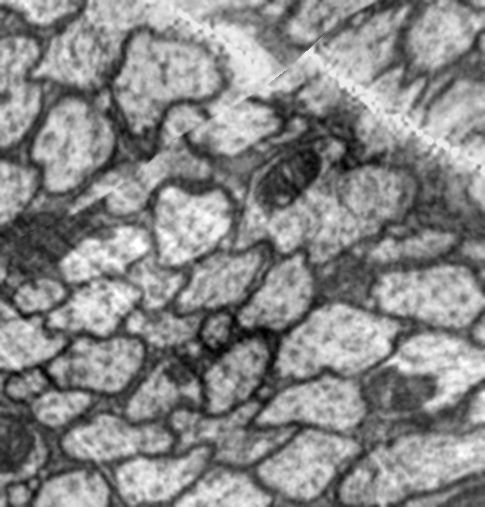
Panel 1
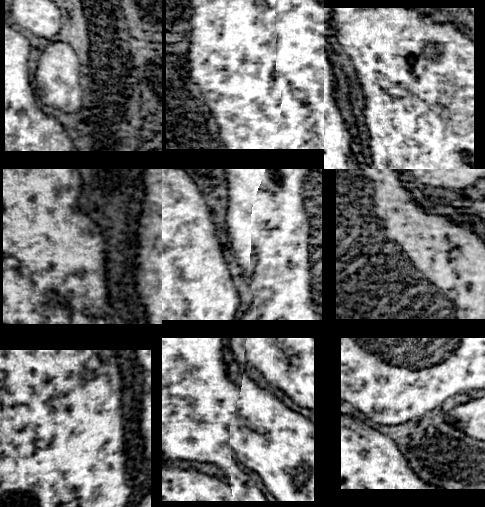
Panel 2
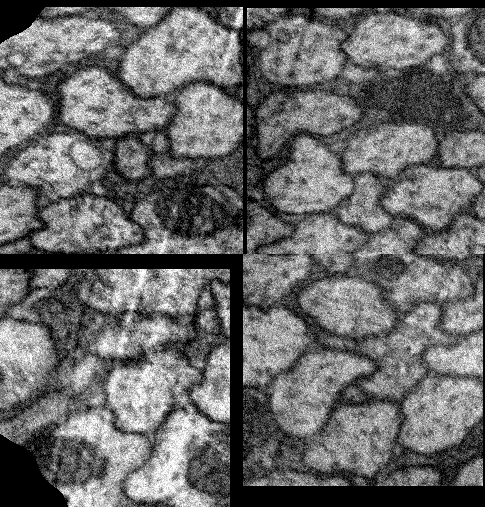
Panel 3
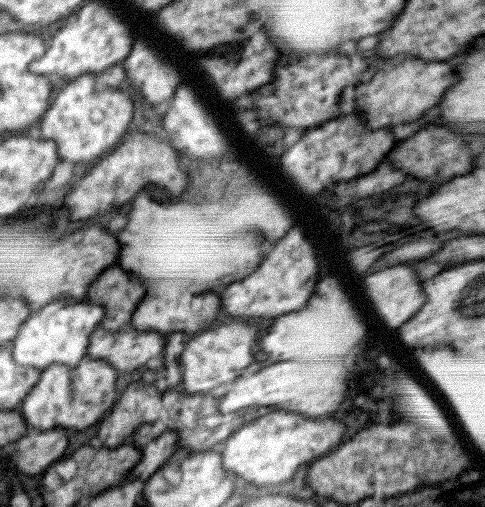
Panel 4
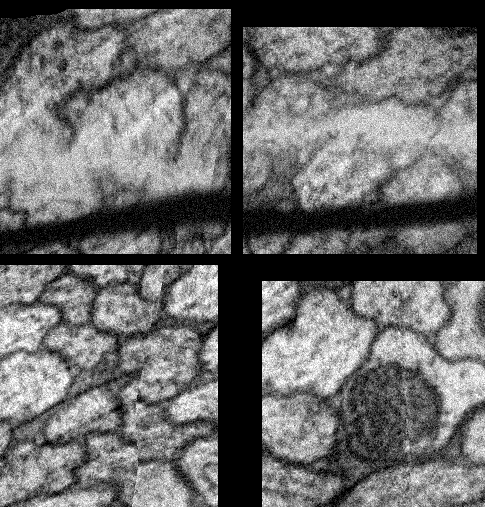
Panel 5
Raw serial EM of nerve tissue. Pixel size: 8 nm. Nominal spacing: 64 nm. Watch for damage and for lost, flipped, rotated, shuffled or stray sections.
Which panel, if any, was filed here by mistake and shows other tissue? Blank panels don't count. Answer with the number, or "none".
2

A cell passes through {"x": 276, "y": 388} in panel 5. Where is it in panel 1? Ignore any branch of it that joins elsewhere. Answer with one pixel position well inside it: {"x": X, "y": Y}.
{"x": 342, "y": 338}

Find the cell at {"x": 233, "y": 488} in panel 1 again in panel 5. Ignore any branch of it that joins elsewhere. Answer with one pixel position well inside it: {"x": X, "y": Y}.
{"x": 142, "y": 496}

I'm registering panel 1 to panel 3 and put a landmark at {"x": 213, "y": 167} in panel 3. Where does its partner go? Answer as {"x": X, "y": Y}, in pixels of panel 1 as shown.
{"x": 244, "y": 160}

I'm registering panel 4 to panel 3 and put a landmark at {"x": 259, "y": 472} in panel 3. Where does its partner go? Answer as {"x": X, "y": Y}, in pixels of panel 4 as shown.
{"x": 395, "y": 414}

